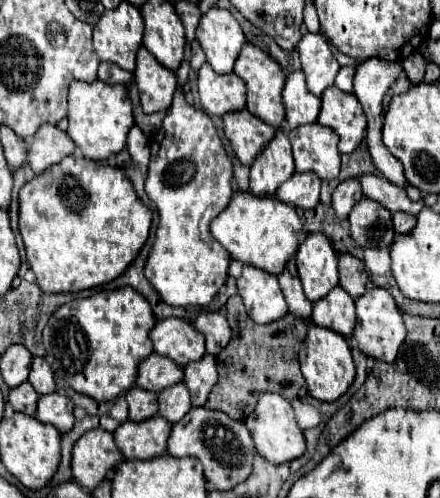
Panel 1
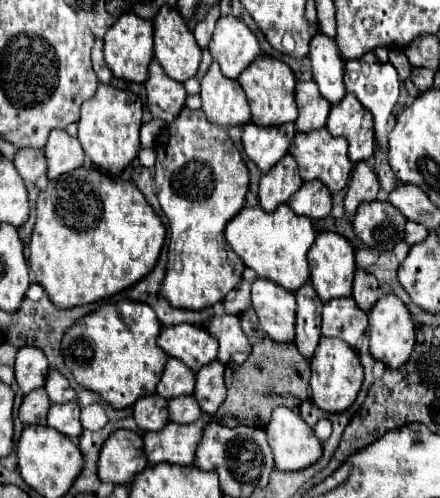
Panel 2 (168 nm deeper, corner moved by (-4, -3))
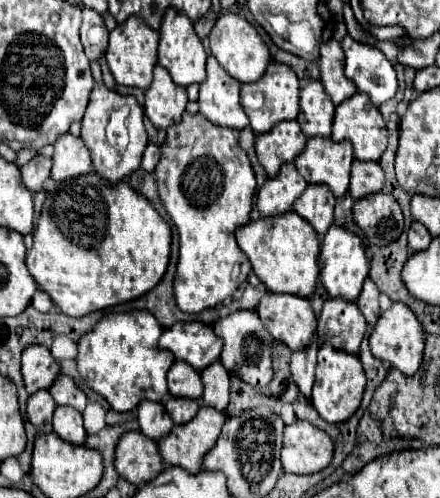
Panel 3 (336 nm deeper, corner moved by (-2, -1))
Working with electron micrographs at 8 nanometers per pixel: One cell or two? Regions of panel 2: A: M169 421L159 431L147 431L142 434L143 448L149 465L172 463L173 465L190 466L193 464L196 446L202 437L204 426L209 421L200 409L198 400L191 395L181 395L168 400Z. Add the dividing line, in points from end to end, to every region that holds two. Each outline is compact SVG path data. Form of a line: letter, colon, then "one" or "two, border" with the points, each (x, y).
A: two, border (203, 415), (189, 423), (169, 421)

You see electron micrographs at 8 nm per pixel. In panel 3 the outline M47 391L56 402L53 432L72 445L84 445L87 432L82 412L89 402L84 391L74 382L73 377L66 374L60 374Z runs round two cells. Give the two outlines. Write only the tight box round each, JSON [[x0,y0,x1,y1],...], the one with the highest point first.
[[47,374,89,412],[53,406,87,445]]

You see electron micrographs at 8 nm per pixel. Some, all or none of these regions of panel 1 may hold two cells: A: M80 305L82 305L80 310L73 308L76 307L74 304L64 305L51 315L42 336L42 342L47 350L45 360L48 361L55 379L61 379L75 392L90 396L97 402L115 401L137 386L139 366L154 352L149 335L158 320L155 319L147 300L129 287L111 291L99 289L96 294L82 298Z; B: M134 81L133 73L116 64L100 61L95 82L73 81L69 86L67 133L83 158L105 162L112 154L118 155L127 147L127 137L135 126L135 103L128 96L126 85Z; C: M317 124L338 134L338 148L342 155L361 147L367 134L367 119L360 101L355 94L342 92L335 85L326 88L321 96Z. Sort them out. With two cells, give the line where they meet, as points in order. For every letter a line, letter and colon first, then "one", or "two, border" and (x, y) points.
A: one
B: two, border (97, 79), (111, 84), (122, 83), (125, 86)
C: one

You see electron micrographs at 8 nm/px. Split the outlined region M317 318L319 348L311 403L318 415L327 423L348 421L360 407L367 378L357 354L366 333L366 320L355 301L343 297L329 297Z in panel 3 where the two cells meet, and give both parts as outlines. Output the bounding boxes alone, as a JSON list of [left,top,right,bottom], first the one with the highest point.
[[317,297,366,355],[311,343,367,424]]

